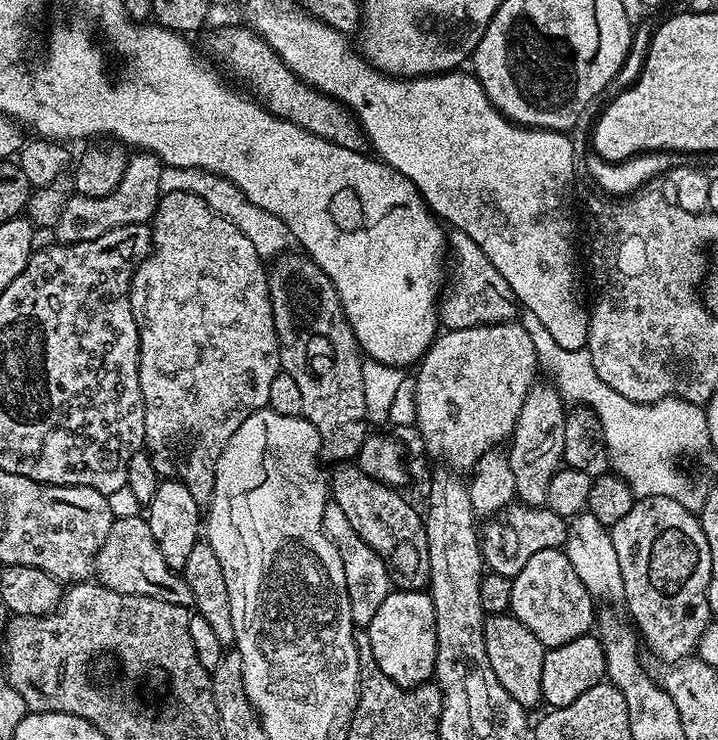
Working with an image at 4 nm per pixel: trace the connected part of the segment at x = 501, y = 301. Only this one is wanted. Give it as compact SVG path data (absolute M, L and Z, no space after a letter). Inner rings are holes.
M453 231L451 233L450 252L451 255L452 252L456 255L456 281L453 282L449 292L447 289L446 295L439 305L439 323L445 329L451 330L454 328L473 328L479 324L504 324L513 321L518 314L518 306L514 301L515 296L510 290L506 278L498 273L498 270L490 262L490 258L486 258L486 254L482 254L482 250L465 232Z

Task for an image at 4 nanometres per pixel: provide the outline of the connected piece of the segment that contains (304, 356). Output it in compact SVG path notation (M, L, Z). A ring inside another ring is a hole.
M284 254L273 259L267 269L268 297L272 303L274 330L280 347L280 367L283 372L290 374L290 378L294 378L302 394L302 415L312 423L314 430L318 430L320 456L325 461L348 462L358 456L359 448L370 434L366 397L362 390L362 370L366 364L362 359L360 344L354 338L354 330L342 310L338 290L328 275L307 255L292 255Z

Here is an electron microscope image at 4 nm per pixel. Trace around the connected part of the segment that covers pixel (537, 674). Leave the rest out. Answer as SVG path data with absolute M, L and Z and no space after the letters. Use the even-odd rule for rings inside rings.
M511 614L502 616L485 615L484 634L486 655L490 658L490 667L498 682L502 684L514 701L520 703L527 710L532 710L542 700L542 662L546 651L542 642L518 622L518 618Z

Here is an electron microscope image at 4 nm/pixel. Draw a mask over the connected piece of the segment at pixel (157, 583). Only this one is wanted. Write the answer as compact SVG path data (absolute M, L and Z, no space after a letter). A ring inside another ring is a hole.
M143 515L124 516L113 519L112 529L106 542L96 551L94 561L94 576L105 588L114 590L118 594L134 594L135 596L149 596L158 598L162 602L174 602L186 609L193 607L190 586L184 581L183 575L177 569L166 566L166 558L162 558L162 550L158 550L158 542L154 542L154 534L150 534L150 526Z

